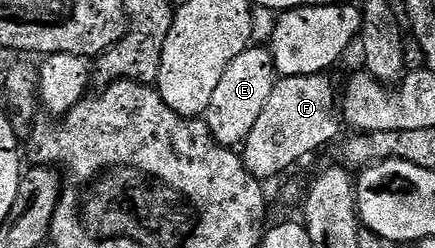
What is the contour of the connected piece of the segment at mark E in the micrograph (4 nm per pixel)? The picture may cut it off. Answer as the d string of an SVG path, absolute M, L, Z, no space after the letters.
M261 46L245 49L228 65L204 114L205 123L218 144L226 148L241 146L251 133L253 124L260 119L277 78L273 57L267 48Z

